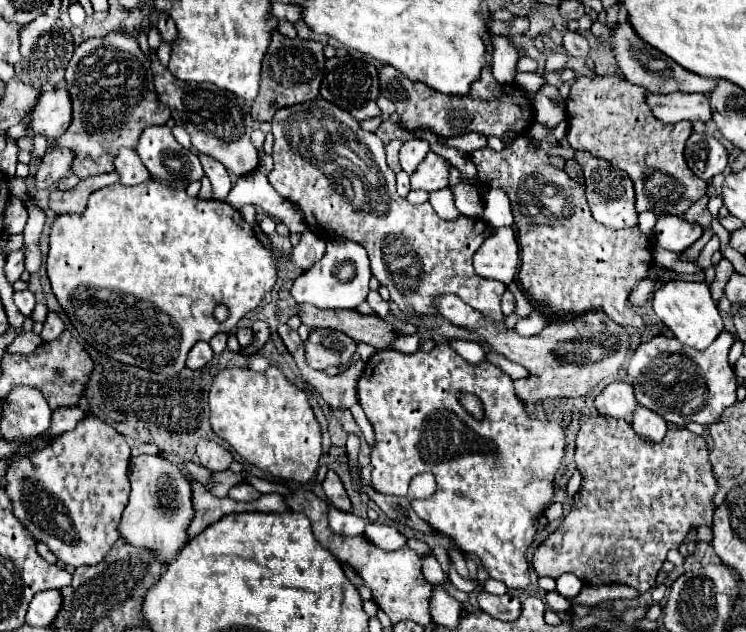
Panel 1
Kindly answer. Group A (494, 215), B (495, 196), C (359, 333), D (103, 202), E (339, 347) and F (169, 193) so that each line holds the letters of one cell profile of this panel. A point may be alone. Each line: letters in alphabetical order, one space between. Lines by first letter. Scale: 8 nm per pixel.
A B
C
D F
E

